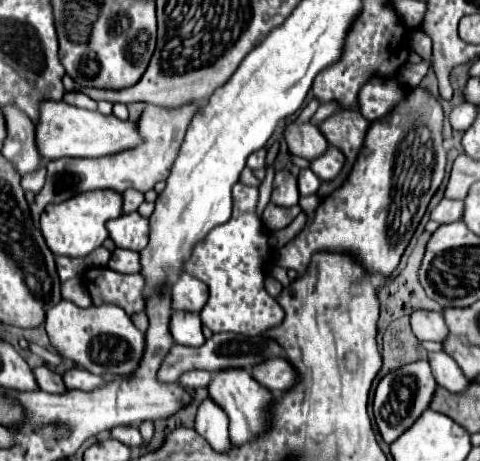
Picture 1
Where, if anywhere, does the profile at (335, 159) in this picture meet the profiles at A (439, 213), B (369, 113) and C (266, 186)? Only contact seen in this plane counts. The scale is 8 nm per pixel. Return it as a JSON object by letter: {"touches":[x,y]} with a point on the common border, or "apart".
{"A":"apart","B":"apart","C":"apart"}

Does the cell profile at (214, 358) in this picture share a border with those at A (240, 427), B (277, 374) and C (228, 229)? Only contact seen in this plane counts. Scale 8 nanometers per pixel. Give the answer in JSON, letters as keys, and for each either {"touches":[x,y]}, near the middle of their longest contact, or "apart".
{"A":{"touches":[228,368]},"B":{"touches":[268,358]},"C":{"touches":[238,333]}}

